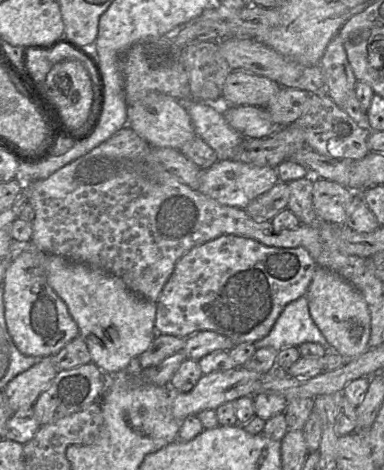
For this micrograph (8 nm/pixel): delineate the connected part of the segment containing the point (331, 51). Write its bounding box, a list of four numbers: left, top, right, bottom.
[319,35,358,109]

